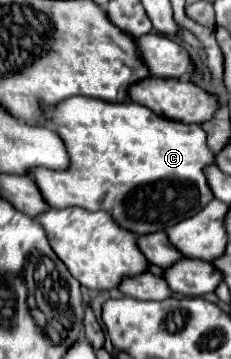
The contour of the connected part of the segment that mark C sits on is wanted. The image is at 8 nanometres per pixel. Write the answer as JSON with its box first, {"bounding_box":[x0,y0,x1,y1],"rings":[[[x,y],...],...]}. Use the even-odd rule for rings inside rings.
{"bounding_box":[29,96,213,236],"rings":[[[73,96],[57,104],[57,108],[49,108],[49,124],[45,124],[45,120],[39,120],[35,122],[35,126],[47,126],[53,132],[57,132],[69,154],[67,170],[49,170],[49,168],[29,170],[49,208],[81,206],[91,212],[103,208],[113,216],[113,220],[121,228],[141,236],[153,230],[165,230],[167,226],[173,226],[179,220],[197,214],[199,210],[205,208],[209,200],[213,200],[213,194],[207,186],[207,178],[203,174],[203,168],[207,164],[213,164],[213,152],[209,152],[207,136],[199,124],[181,124],[177,120],[157,116],[149,108],[133,102],[109,104],[103,100]]]}

